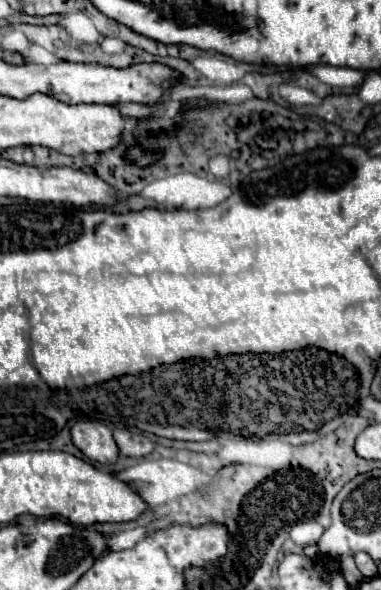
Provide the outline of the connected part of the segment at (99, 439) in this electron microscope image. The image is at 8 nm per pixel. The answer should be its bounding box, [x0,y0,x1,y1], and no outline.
[72,420,120,464]

